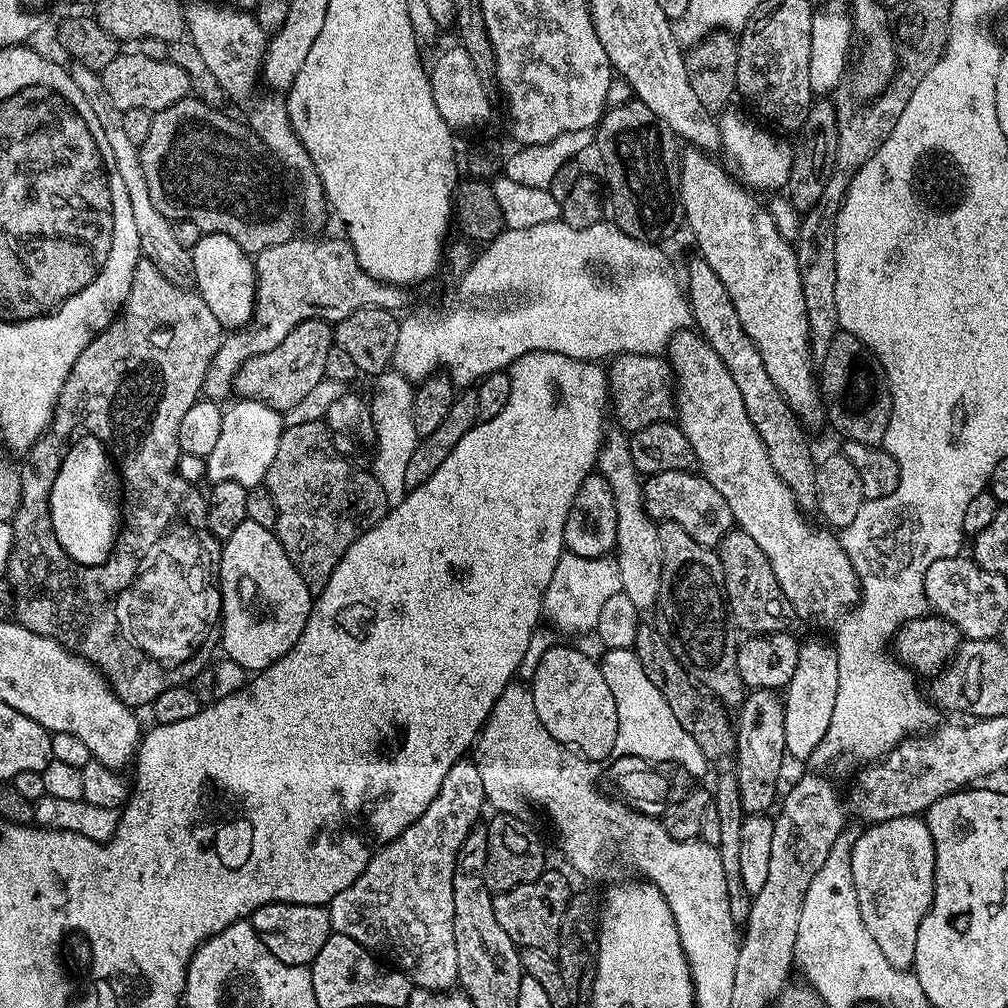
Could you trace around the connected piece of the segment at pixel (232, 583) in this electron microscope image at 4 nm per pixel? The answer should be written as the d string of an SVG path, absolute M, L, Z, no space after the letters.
M254 518L244 520L242 526L238 526L238 530L234 530L234 534L230 534L230 538L223 541L218 561L218 583L222 621L218 629L218 640L227 659L237 663L248 674L255 674L278 662L278 658L286 655L294 642L298 642L306 626L306 618L310 618L314 593L306 586L294 562L290 562L273 529L260 526Z

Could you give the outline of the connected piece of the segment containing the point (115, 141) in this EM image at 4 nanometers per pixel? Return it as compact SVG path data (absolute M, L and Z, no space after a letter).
M77 63L71 65L70 71L74 83L78 85L78 90L82 90L82 94L86 94L86 102L90 102L90 110L94 110L94 115L98 117L106 139L109 140L110 150L114 151L115 166L118 174L122 177L122 182L125 183L126 194L130 199L130 208L134 213L134 226L138 229L141 255L153 262L170 282L189 287L193 276L191 251L179 245L172 228L173 223L155 209L154 202L151 201L150 190L147 187L146 174L143 173L139 145L132 142L124 133L121 113L118 106L114 106L110 94L106 94L106 86L102 82L100 73L90 70L90 66L82 66Z

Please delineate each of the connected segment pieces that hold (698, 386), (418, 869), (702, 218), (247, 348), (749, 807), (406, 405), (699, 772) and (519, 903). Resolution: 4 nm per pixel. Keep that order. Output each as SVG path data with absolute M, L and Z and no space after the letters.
M681 330L672 335L666 352L675 376L674 416L682 434L686 434L686 442L690 442L694 450L702 475L714 490L718 490L718 494L722 494L722 498L726 498L735 527L750 534L750 538L758 542L762 554L766 554L770 570L774 570L774 578L778 578L778 586L782 586L782 594L786 594L793 613L820 628L827 624L835 625L860 602L861 576L854 570L850 558L846 558L846 550L842 550L839 539L831 531L815 528L804 517L807 515L796 505L794 494L786 482L774 474L770 454L766 454L766 446L762 446L762 438L758 438L758 430L754 430L754 422L750 422L750 414L746 414L738 385L734 378L730 378L730 370L726 370L726 362L718 358L714 346L710 346L699 331Z
M468 758L459 760L450 766L442 788L422 816L406 826L398 838L377 848L360 877L327 905L333 932L346 934L346 938L354 938L354 942L369 952L379 954L405 972L413 985L438 993L449 991L457 983L458 974L458 946L454 946L454 862L466 834L477 827L479 820L476 819L483 808L486 801L478 766Z
M691 146L683 149L680 157L680 197L682 198L682 206L684 207L686 228L692 231L692 236L696 239L696 248L700 251L697 253L708 263L710 270L714 270L714 274L718 274L718 278L722 278L722 286L726 286L726 294L730 294L730 302L734 302L734 310L738 310L738 322L742 322L742 330L746 330L746 334L750 334L750 338L754 342L758 354L762 354L762 363L766 366L766 374L770 374L770 379L774 381L774 386L778 386L778 390L786 398L786 402L790 406L792 413L796 416L796 419L804 426L820 423L823 425L826 420L824 401L820 395L818 368L814 363L812 355L811 332L807 324L806 299L803 297L802 275L799 274L795 247L786 238L782 238L782 234L778 234L778 228L774 226L774 220L768 213L767 207L763 203L759 204L751 196L753 193L735 175L733 176L709 153L702 152L700 149Z
M293 238L255 253L256 308L247 326L229 331L220 341L218 354L214 354L204 379L203 395L207 399L224 402L228 395L231 397L239 368L252 356L274 350L302 322L339 322L359 308L385 308L399 313L400 308L407 306L409 289L366 274L347 239L300 239Z
M753 689L745 695L738 712L740 716L734 732L736 786L744 812L747 815L761 815L771 811L777 801L778 778L786 761L783 699L771 689Z
M395 370L379 373L375 380L378 394L370 400L372 417L376 423L377 447L372 456L372 472L386 494L388 506L392 507L400 505L407 497L405 471L420 439L413 416L415 387L410 380Z
M632 648L607 649L598 660L602 678L610 686L614 707L618 709L618 738L614 738L614 753L617 757L635 756L641 761L656 766L677 764L692 776L704 776L710 768L709 760L703 756L698 743L686 734L661 691L646 678L638 654Z
M545 870L534 882L526 882L522 886L514 886L514 890L506 890L493 895L494 915L498 917L498 926L510 934L517 948L555 949L556 939L562 926L562 914L566 914L566 906L570 895L568 880L560 872Z

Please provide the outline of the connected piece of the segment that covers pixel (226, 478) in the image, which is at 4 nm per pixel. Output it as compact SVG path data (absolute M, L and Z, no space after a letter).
M237 399L232 409L227 409L222 418L222 430L218 433L218 442L214 450L206 458L206 476L212 484L220 482L238 482L243 488L252 490L263 485L266 470L270 470L270 462L274 462L274 454L278 454L280 435L284 433L284 422L281 413L266 406L262 402Z

